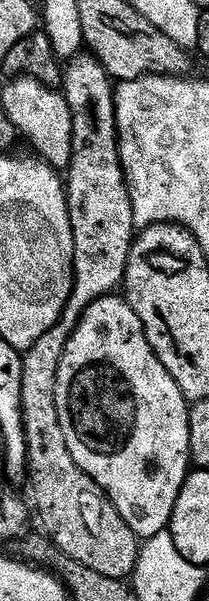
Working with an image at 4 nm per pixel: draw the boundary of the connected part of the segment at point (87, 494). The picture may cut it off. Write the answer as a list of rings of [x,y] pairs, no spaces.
[[[81,55],[71,62],[62,73],[62,92],[74,119],[74,143],[72,144],[72,161],[66,170],[66,192],[68,194],[68,214],[70,227],[74,231],[74,287],[62,315],[38,343],[23,350],[22,356],[22,419],[28,432],[28,471],[32,477],[32,493],[36,496],[34,509],[40,512],[40,521],[44,524],[43,532],[52,540],[60,552],[70,559],[106,575],[110,579],[124,581],[136,572],[136,561],[140,557],[141,538],[118,515],[110,499],[74,463],[70,447],[66,444],[66,435],[62,432],[62,419],[58,419],[58,399],[56,398],[56,376],[66,351],[68,338],[84,318],[84,312],[98,299],[115,294],[123,286],[124,272],[130,259],[132,243],[138,230],[134,223],[132,190],[128,187],[128,178],[120,162],[120,136],[116,126],[116,95],[113,78],[102,67],[102,63],[91,55]]]

